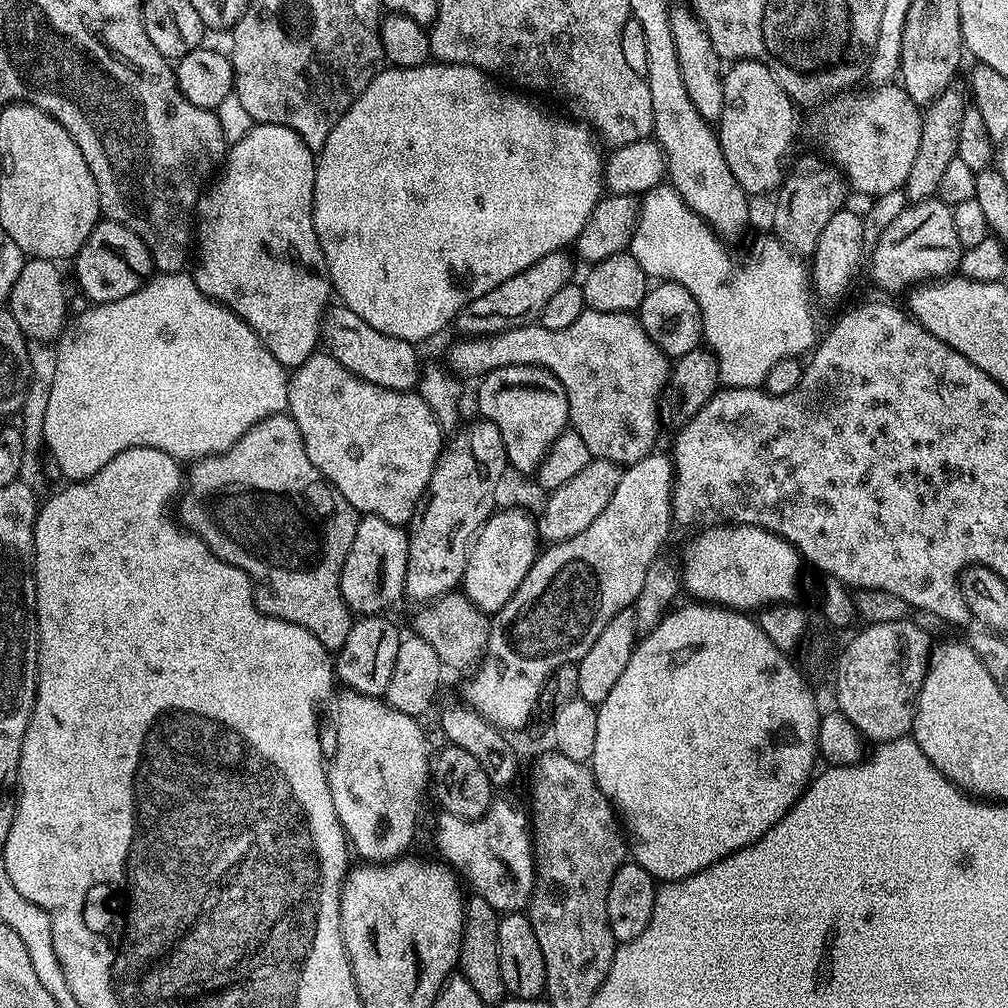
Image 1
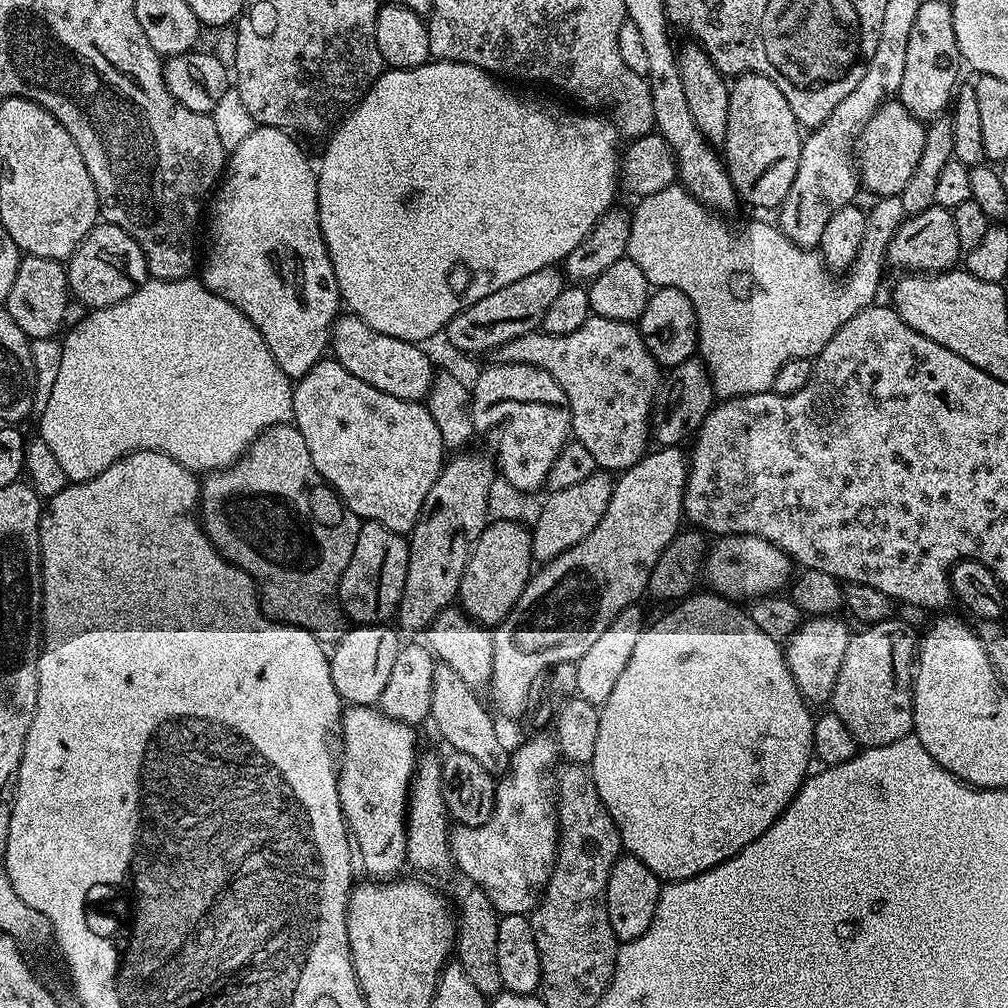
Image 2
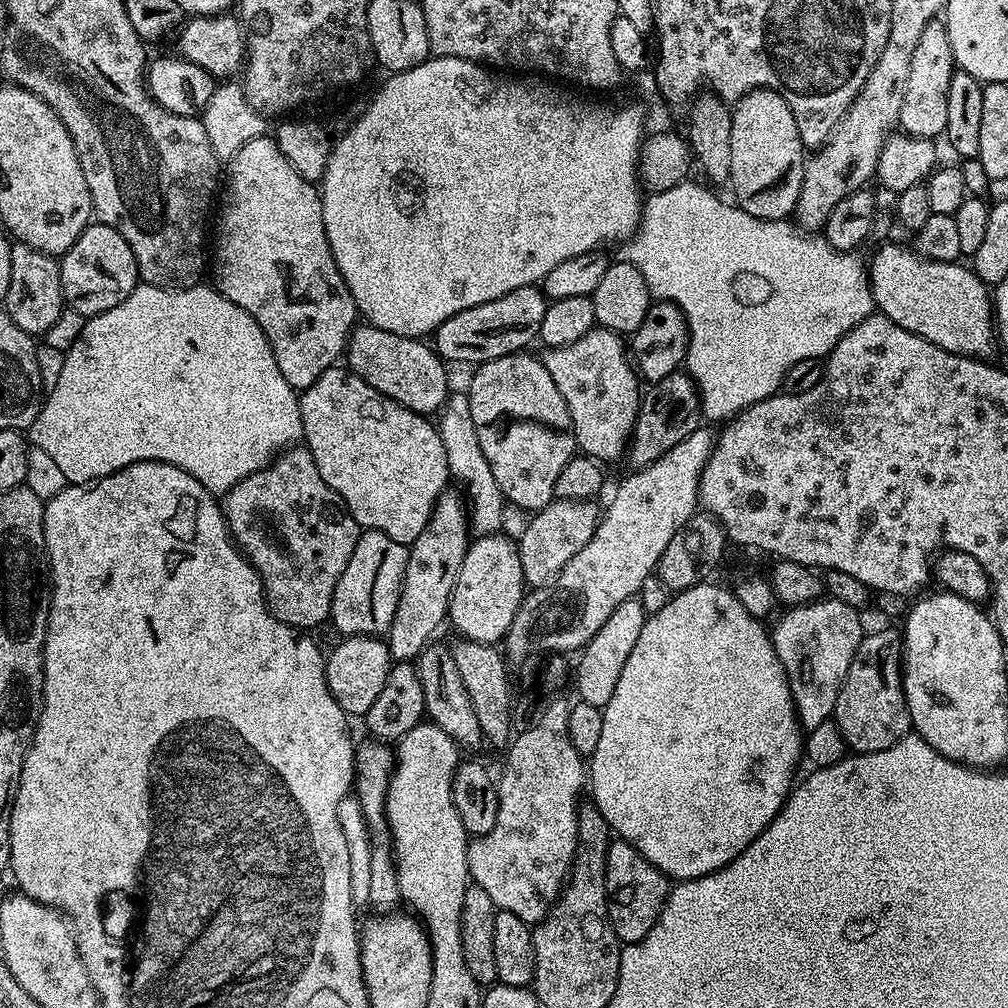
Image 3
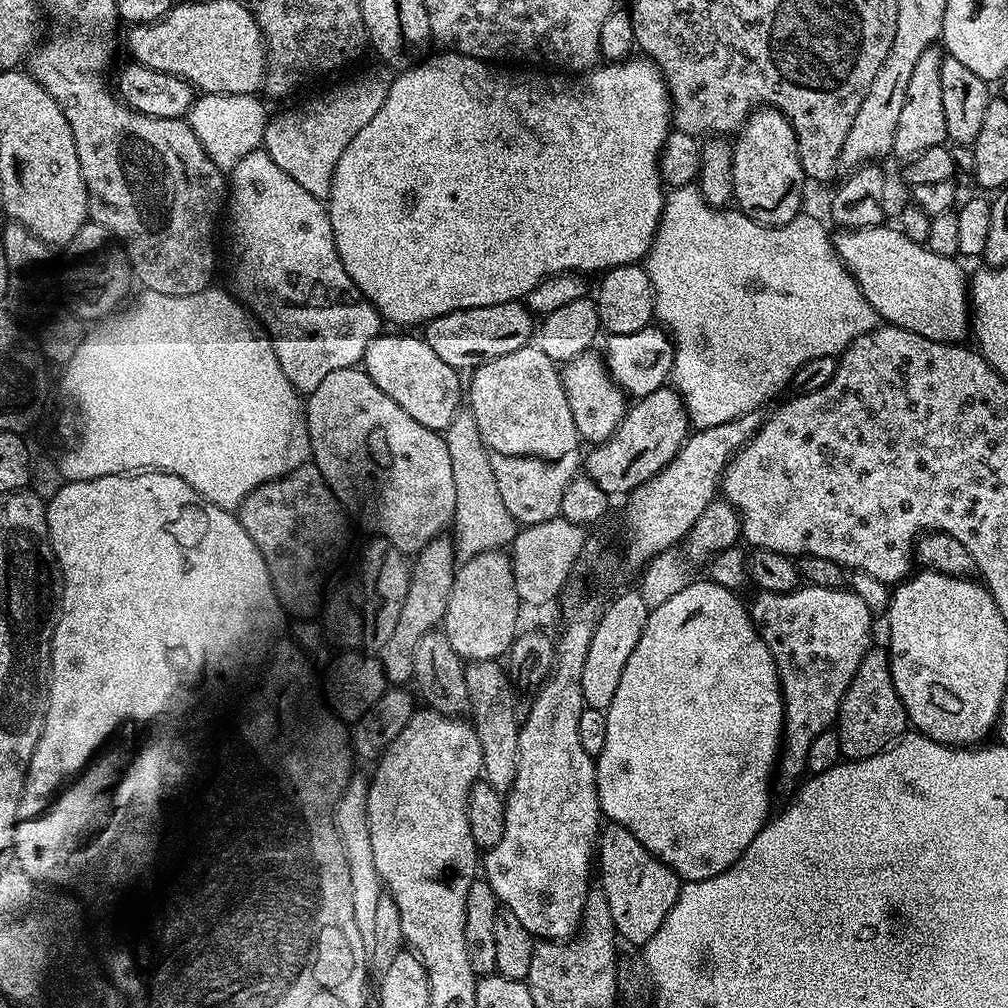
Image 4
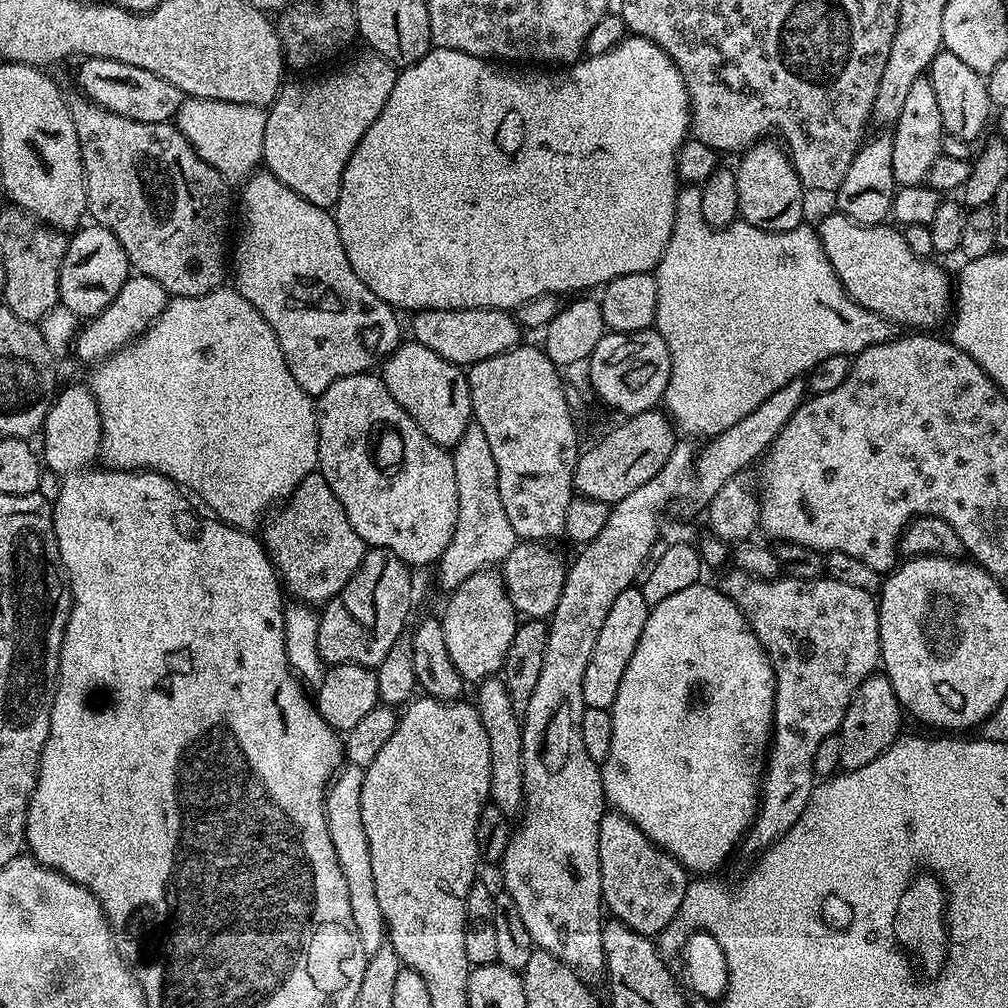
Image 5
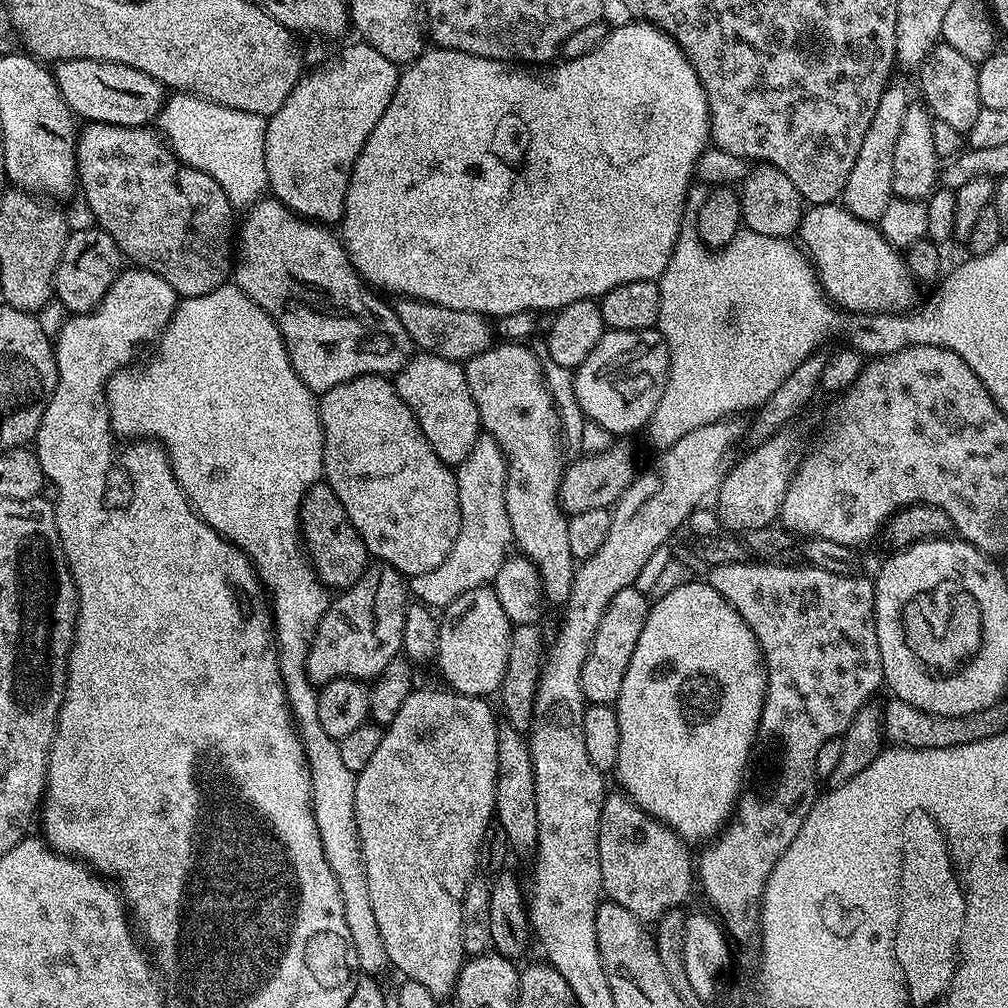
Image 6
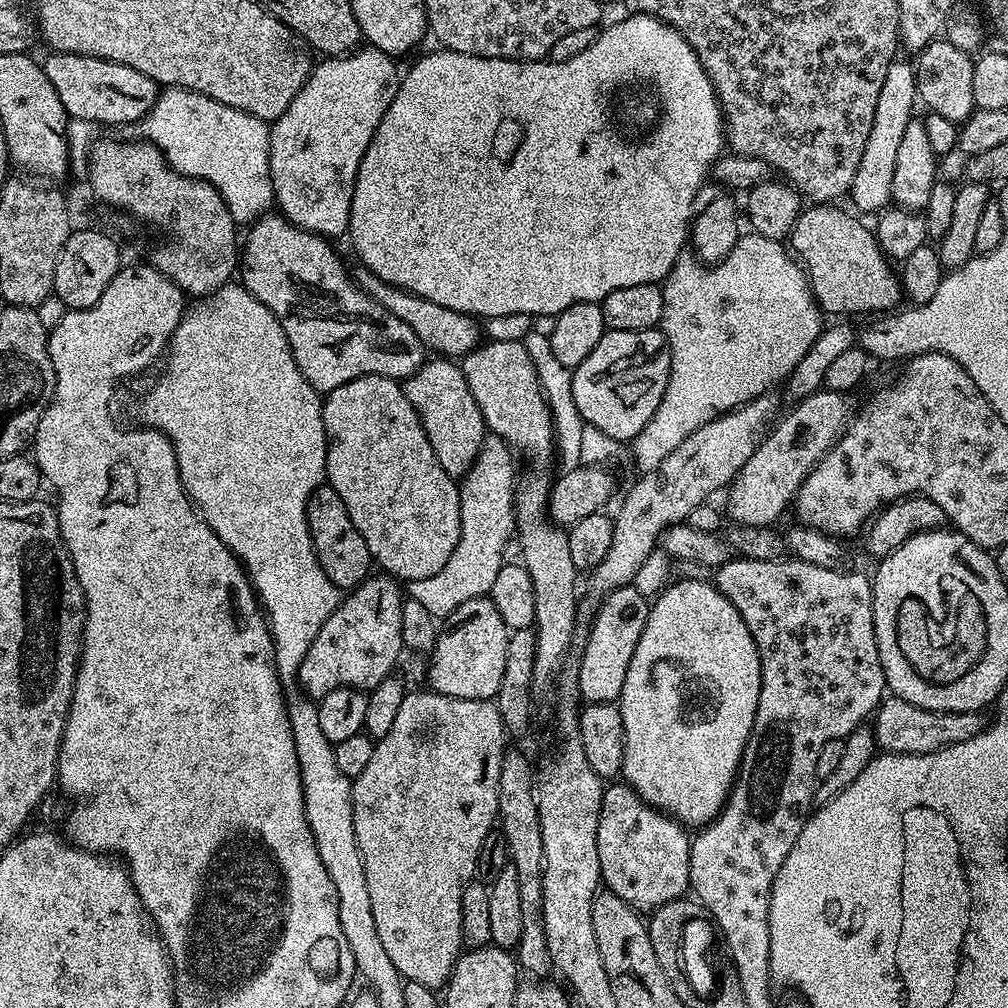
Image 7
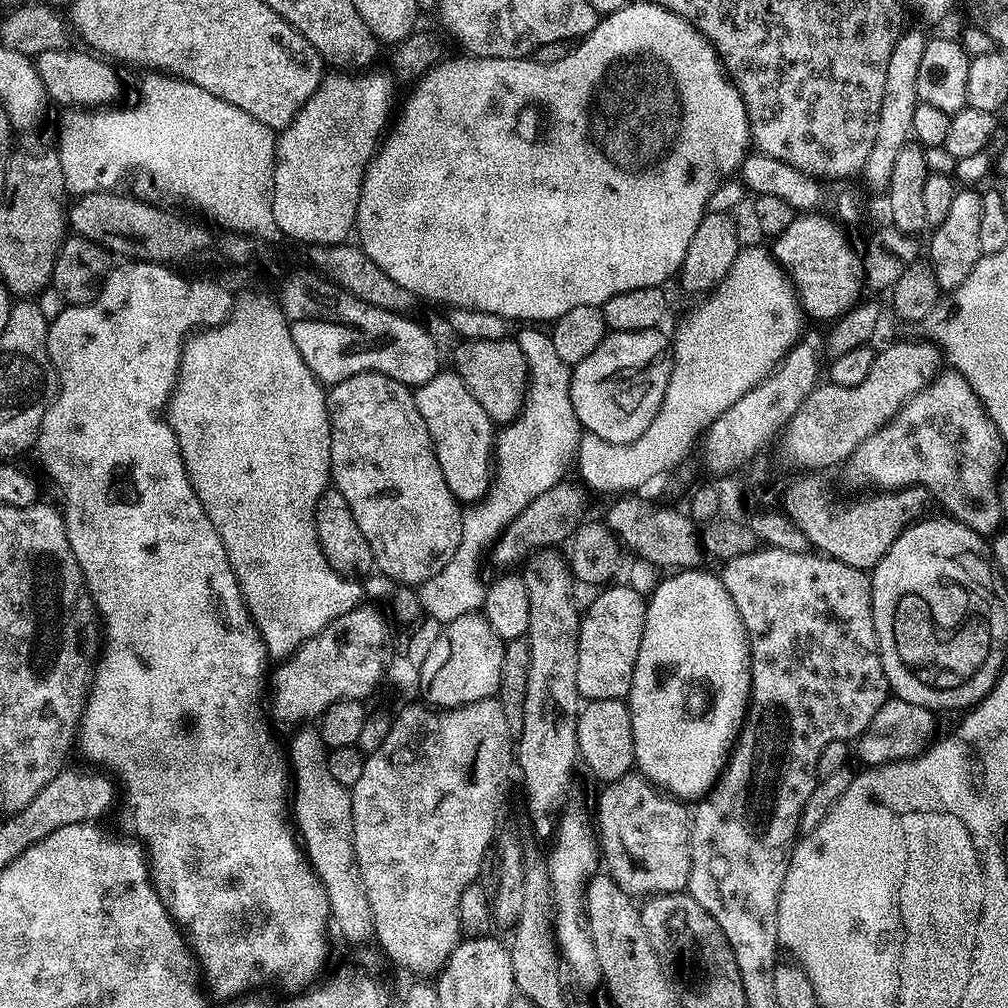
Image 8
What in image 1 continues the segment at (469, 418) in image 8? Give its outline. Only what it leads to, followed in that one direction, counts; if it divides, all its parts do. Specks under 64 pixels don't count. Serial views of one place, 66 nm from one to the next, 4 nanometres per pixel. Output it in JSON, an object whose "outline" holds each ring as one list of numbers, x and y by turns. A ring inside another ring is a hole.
{"outline":[[336,302,325,308,320,318,319,343,323,351,333,356,346,370,350,370,358,378,371,384,377,384,390,390,406,392,417,387,420,379,422,360,416,357,417,345,411,340,394,338,390,334,382,334,370,326,370,322,362,322,354,310]]}

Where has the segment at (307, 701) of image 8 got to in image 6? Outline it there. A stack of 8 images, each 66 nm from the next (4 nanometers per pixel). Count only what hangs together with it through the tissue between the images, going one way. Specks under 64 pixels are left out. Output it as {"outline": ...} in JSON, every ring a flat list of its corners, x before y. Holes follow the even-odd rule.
{"outline":[[379,562,369,563,367,570,362,574,362,578,358,578,358,582,354,582,354,586,343,589,339,593,340,596,329,603,326,614,322,618,322,622,318,626,318,630,312,639,312,645,308,651,308,677,312,679,313,684,323,686,329,684,331,680,336,680,340,676,351,676,354,680,363,680,365,682,371,681,373,678,379,676,382,670,386,670,388,663,396,656,401,655,404,643,402,642,402,630,404,629,404,619,406,618,406,610,410,603,410,588,406,583,404,575,394,566,389,564,382,564]]}

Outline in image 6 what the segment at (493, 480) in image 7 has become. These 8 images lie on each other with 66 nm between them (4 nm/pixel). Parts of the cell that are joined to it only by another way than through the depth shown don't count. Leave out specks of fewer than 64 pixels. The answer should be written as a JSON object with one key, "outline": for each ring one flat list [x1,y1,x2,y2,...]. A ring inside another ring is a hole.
{"outline":[[487,434,479,436,464,461,455,465,454,471,460,503,458,538,454,538,454,546,450,554,446,554,446,562,442,562,442,566,421,576,413,576,410,580,411,595,433,610,447,608,454,598,466,594,466,590,491,585,514,544,504,497,508,464,494,438]]}

